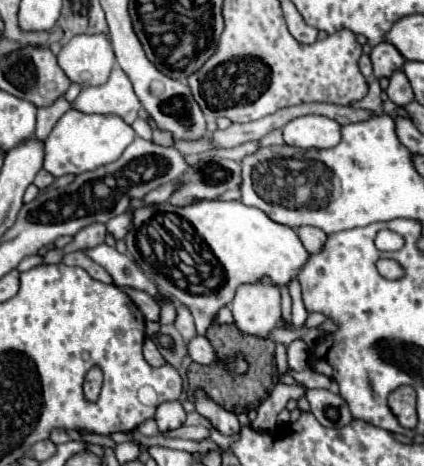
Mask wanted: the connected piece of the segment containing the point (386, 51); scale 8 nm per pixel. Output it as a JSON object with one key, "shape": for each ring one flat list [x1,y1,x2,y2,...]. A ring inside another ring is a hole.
{"shape":[[386,41,372,47,370,59,372,59,372,69,374,69,376,79,390,77,394,71,404,67,404,63,406,63,406,59,396,51,396,47,386,43]]}

